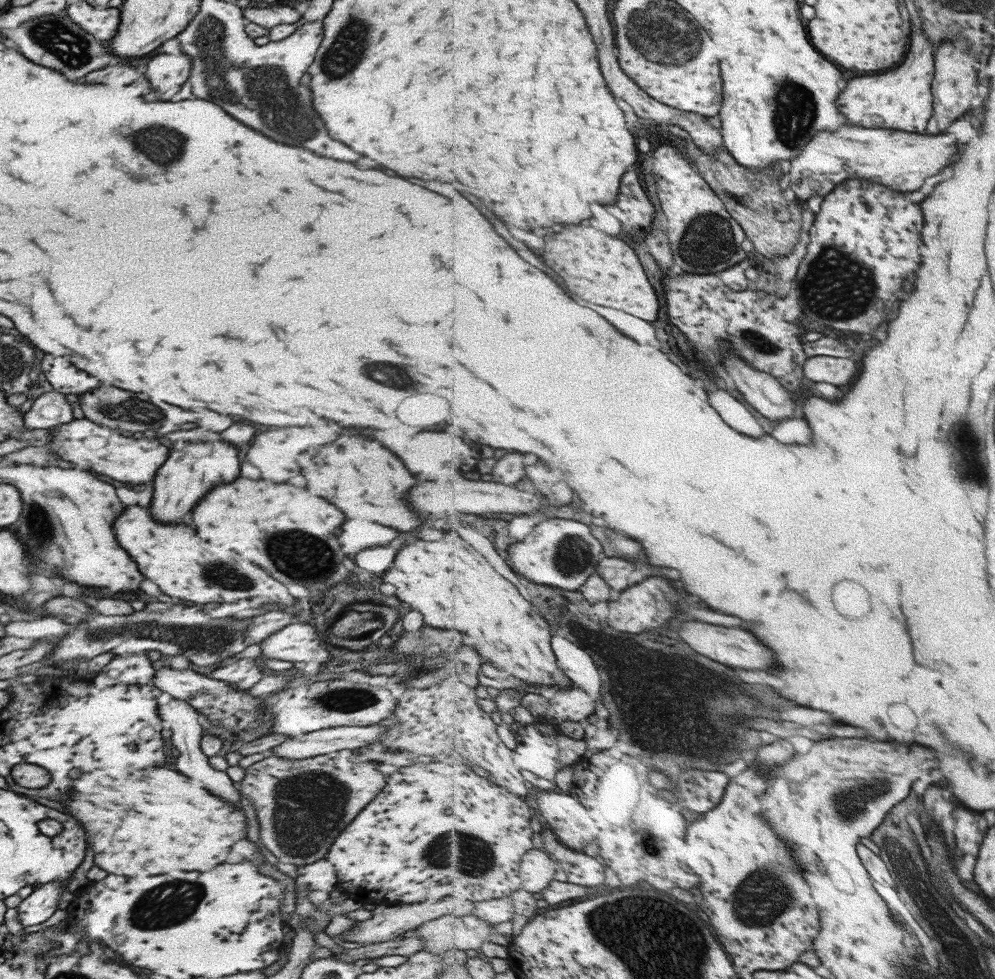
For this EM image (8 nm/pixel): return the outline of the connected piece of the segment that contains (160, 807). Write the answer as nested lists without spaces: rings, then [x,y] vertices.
[[[147,768],[141,772],[133,772],[125,778],[109,780],[109,790],[101,792],[107,802],[89,802],[89,794],[73,794],[71,802],[65,806],[85,824],[87,842],[93,846],[93,862],[101,870],[113,876],[127,878],[147,878],[165,874],[165,878],[173,878],[173,870],[197,870],[205,872],[223,864],[231,846],[245,838],[245,816],[233,804],[215,798],[207,790],[193,788],[189,778],[167,770],[167,768]]]

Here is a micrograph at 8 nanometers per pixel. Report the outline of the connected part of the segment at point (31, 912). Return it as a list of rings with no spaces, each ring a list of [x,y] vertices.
[[[59,881],[46,882],[33,888],[31,894],[16,907],[17,922],[23,927],[45,922],[57,910],[57,901],[64,889],[59,886]]]

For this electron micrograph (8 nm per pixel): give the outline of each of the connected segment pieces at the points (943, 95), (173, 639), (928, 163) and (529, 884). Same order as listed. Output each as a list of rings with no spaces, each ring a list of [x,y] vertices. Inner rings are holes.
[[[940,42],[935,52],[934,116],[943,128],[951,126],[973,106],[975,96],[979,96],[979,80],[977,80],[977,64],[979,62],[969,54],[969,48],[959,48],[954,42]]]
[[[175,600],[148,602],[144,606],[143,610],[129,616],[93,614],[89,622],[83,622],[77,630],[69,632],[42,661],[57,668],[63,660],[89,660],[103,652],[127,654],[137,650],[157,650],[165,656],[184,656],[197,666],[213,666],[239,654],[249,644],[246,642],[247,619],[210,618],[201,608],[195,605],[189,608]]]
[[[845,126],[837,132],[821,132],[797,158],[791,160],[790,171],[784,175],[784,182],[797,198],[809,200],[812,196],[826,197],[831,190],[849,178],[869,178],[877,180],[893,190],[915,192],[931,176],[937,176],[947,168],[955,154],[959,154],[957,144],[947,144],[945,136],[913,134],[902,130],[873,130],[861,126]],[[817,182],[819,188],[811,188]]]
[[[543,849],[529,850],[519,868],[521,886],[529,892],[543,892],[556,879],[558,866]]]

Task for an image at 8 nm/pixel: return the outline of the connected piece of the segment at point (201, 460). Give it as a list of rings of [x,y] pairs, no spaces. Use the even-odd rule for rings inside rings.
[[[175,442],[169,448],[169,456],[157,468],[153,478],[153,498],[151,498],[151,514],[157,522],[177,524],[183,522],[183,516],[195,506],[195,502],[215,484],[231,482],[237,478],[237,450],[229,444],[215,442],[203,444],[199,442]]]

